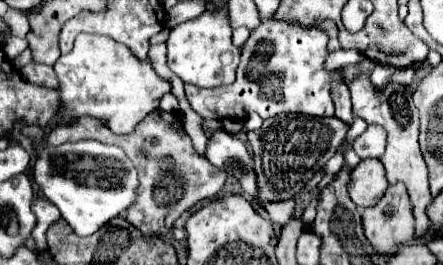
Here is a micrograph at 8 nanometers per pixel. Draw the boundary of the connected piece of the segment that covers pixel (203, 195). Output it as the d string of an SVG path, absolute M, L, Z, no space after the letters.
M161 108L147 114L135 132L127 136L115 136L105 124L93 120L91 116L83 116L83 120L75 120L75 124L57 124L47 134L45 142L51 146L59 146L63 142L77 142L85 138L99 140L103 144L115 144L127 152L127 158L135 164L139 172L139 188L137 198L131 208L127 208L125 218L137 226L145 236L165 236L173 222L185 212L191 210L195 204L215 198L225 184L227 172L219 168L207 168L201 156L195 154L191 140L187 134L179 134L173 120L177 114L169 114Z

